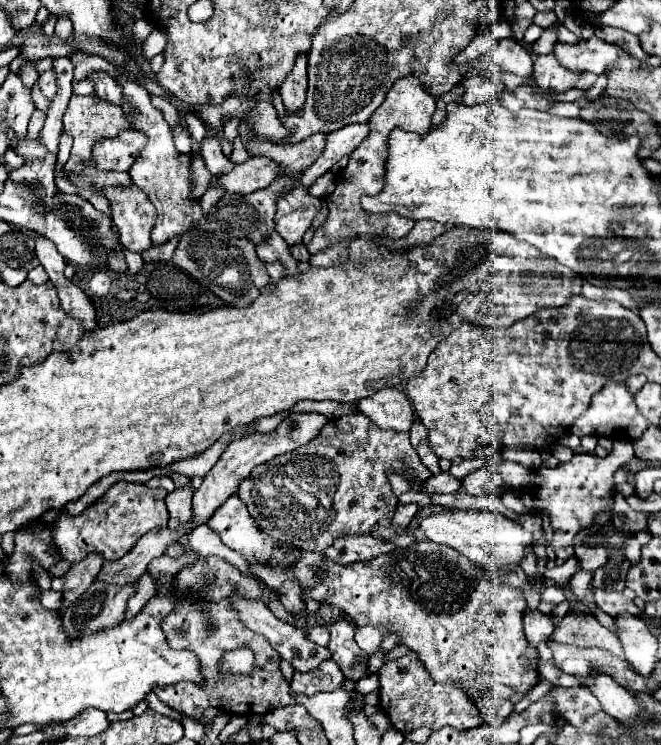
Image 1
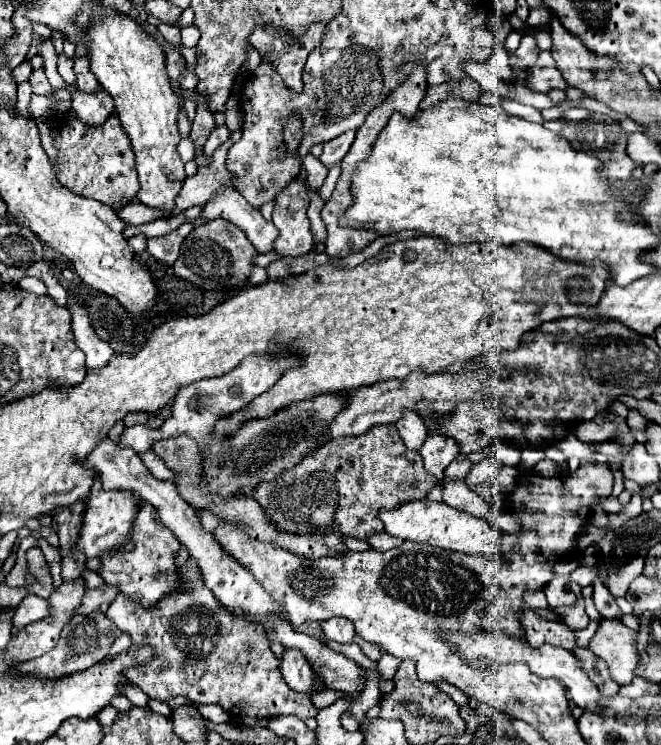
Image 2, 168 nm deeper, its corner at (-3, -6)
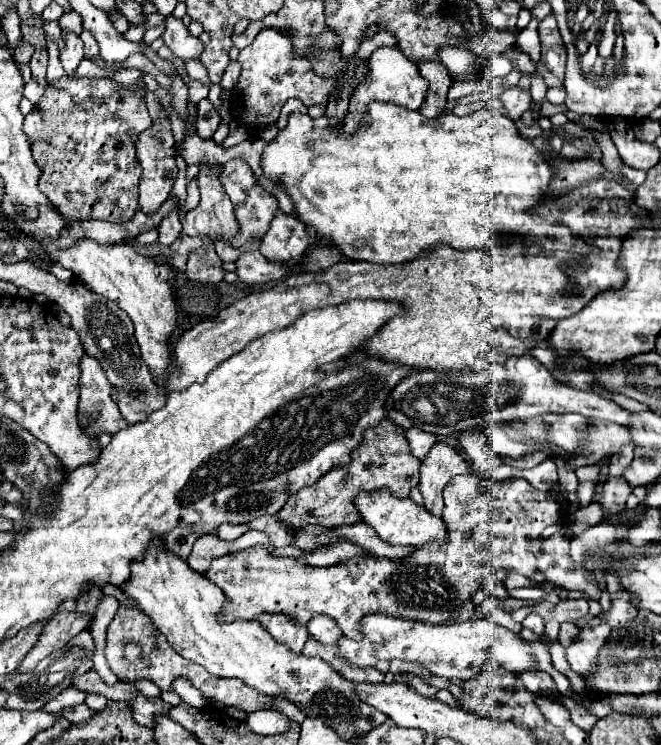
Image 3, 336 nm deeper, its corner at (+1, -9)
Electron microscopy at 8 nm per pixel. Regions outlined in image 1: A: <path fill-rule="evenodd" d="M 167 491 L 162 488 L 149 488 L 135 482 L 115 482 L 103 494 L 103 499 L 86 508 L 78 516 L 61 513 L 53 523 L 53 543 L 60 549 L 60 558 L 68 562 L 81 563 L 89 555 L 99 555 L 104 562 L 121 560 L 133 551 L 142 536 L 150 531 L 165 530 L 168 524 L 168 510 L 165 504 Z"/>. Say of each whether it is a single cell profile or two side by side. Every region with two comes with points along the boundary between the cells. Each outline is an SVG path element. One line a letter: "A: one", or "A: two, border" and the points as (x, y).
A: one

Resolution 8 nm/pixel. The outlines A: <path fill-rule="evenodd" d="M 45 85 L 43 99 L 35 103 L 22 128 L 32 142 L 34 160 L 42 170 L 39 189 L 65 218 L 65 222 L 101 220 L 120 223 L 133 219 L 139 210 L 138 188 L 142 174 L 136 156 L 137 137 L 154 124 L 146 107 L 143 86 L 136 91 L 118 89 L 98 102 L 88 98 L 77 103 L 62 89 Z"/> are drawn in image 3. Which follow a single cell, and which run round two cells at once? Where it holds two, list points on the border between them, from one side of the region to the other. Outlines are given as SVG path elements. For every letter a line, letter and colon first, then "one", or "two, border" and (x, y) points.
A: one

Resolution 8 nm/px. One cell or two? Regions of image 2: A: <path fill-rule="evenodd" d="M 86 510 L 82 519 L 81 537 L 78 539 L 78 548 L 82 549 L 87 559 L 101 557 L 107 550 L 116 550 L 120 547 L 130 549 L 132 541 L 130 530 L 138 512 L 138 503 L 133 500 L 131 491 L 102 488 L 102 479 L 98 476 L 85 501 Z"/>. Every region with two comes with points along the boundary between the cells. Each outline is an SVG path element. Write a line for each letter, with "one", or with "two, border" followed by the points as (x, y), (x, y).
A: one

